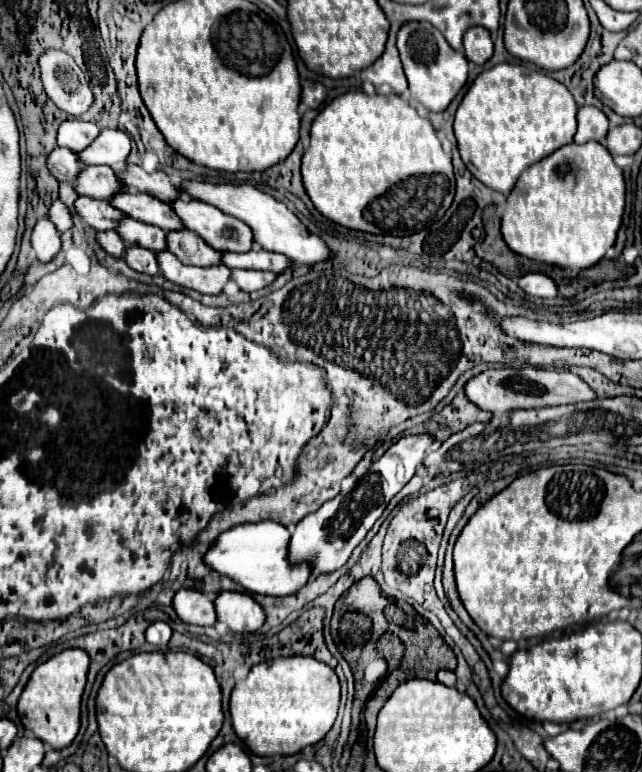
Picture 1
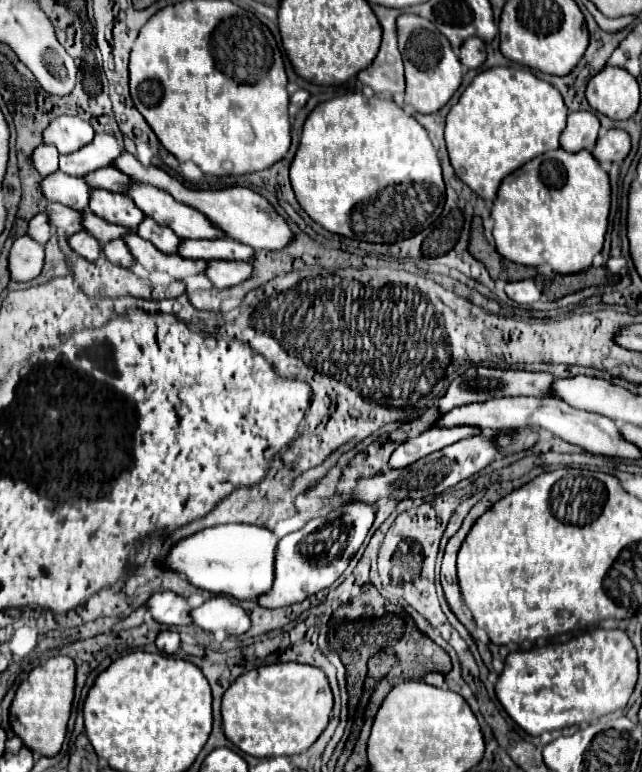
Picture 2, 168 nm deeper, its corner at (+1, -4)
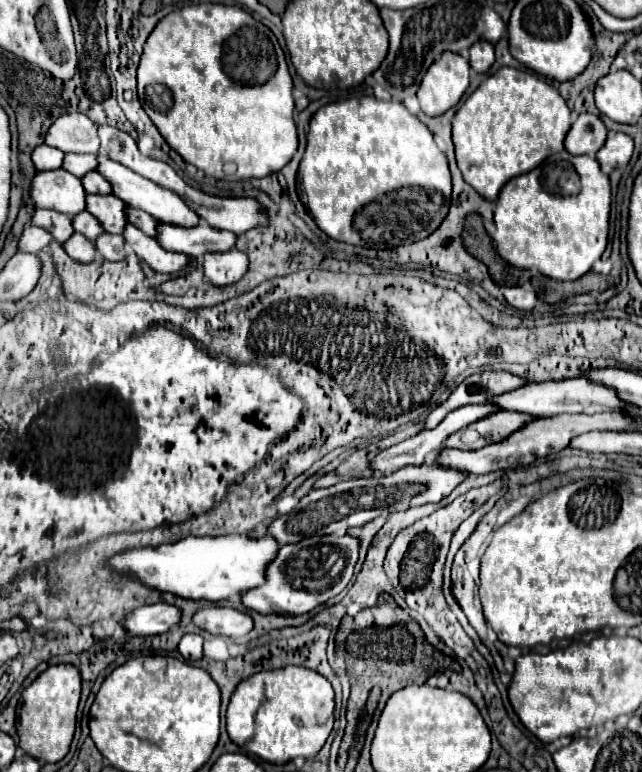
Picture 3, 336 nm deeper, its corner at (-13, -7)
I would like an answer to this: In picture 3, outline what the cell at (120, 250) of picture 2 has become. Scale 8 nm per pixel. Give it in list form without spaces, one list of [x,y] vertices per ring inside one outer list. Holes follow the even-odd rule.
[[[100,234],[100,238],[96,238],[94,242],[96,252],[106,258],[106,260],[120,260],[124,258],[124,238],[122,236],[114,236],[114,234]]]

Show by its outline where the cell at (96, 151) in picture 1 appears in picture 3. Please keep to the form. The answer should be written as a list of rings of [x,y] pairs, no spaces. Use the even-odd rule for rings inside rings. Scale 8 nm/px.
[[[66,154],[62,168],[82,178],[86,172],[96,168],[96,154]]]

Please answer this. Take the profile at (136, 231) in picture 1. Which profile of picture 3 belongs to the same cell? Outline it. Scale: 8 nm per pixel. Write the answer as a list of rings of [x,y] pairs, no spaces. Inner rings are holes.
[[[86,210],[80,212],[80,214],[76,214],[76,216],[72,218],[72,226],[74,226],[74,230],[76,230],[78,234],[86,236],[86,238],[92,240],[92,242],[104,232],[104,230],[100,228],[100,222],[98,222],[96,218],[92,218],[92,214],[88,214]]]

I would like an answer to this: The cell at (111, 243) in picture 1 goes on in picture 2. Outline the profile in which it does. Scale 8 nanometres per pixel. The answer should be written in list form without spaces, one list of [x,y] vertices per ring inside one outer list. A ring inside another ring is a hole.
[[[86,231],[74,233],[70,237],[70,245],[72,245],[72,249],[76,253],[80,253],[82,257],[86,257],[88,261],[94,261],[94,259],[98,259],[102,255],[102,245],[94,237],[90,237]]]

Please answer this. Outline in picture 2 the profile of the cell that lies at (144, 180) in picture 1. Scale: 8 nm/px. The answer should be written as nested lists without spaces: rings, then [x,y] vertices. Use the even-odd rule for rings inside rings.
[[[114,165],[92,171],[90,175],[86,175],[86,181],[94,189],[106,189],[112,193],[126,193],[128,187],[134,183],[126,173],[118,171]]]

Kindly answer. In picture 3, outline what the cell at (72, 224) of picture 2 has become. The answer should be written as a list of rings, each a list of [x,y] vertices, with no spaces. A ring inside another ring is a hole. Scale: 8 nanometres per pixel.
[[[36,208],[32,212],[32,216],[30,216],[30,224],[48,230],[56,242],[66,242],[74,234],[74,230],[72,230],[72,216],[60,214],[56,210]]]

